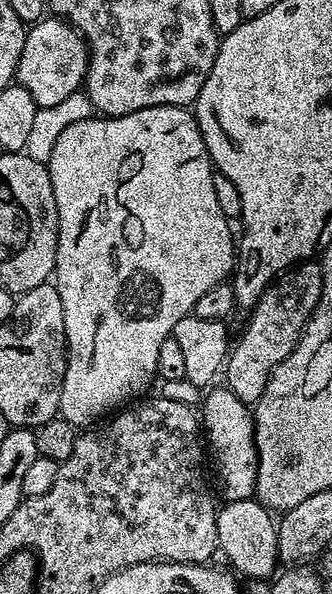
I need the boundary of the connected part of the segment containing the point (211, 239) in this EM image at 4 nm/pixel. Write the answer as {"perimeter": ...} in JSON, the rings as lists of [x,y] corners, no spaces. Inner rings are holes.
{"perimeter":[[[151,107],[125,115],[83,119],[62,131],[62,137],[58,137],[54,144],[54,153],[50,153],[46,166],[50,173],[50,185],[54,185],[54,205],[58,205],[58,253],[54,282],[58,297],[62,297],[68,342],[68,364],[62,385],[59,418],[70,421],[70,425],[78,429],[88,429],[111,416],[117,409],[131,404],[140,397],[135,395],[142,394],[151,385],[152,379],[157,378],[158,349],[162,341],[170,338],[174,325],[178,325],[182,317],[195,312],[198,300],[204,294],[231,276],[236,265],[238,247],[234,235],[232,239],[233,224],[218,205],[218,197],[214,193],[212,158],[208,155],[206,141],[191,110],[182,107]]]}

